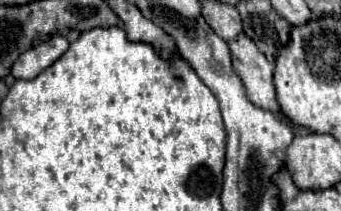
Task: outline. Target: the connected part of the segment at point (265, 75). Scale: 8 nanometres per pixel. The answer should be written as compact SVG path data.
M241 33L237 39L229 41L233 71L241 77L247 99L267 111L277 111L275 87L273 87L273 63L257 49L251 37Z

